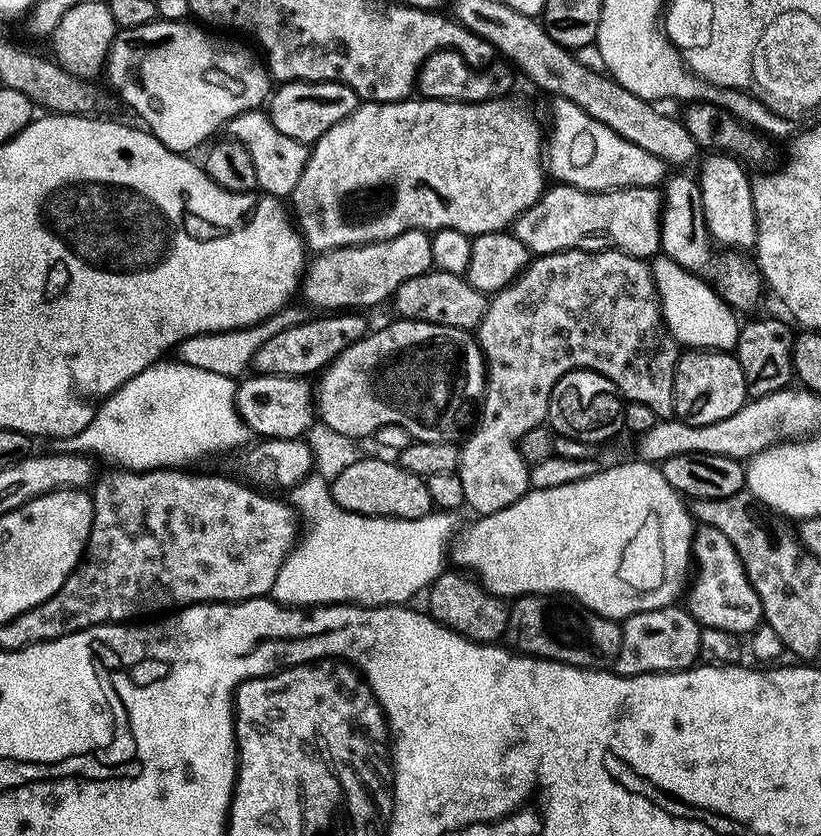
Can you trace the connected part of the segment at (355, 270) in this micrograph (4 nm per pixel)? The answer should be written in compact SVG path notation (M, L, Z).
M425 229L406 230L389 240L358 244L354 248L333 248L309 263L302 280L302 296L316 310L365 310L391 297L410 278L429 271L432 263L432 238Z

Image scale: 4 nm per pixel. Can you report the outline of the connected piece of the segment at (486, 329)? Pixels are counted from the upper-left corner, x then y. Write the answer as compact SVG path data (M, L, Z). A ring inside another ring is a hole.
M571 248L568 252L536 256L518 280L488 300L488 308L474 332L488 363L488 381L484 384L480 425L465 438L464 445L459 445L455 473L462 482L465 505L472 507L477 517L498 514L498 510L506 510L530 491L530 464L520 457L520 439L524 432L547 421L552 388L566 373L578 368L594 369L616 384L621 397L645 404L657 421L673 419L676 414L674 378L681 349L664 326L652 270L641 257L615 250L583 252Z

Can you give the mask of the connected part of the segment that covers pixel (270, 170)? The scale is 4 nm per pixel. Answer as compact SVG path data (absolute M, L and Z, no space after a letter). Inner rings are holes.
M264 110L238 114L233 120L228 121L226 132L250 154L250 162L254 164L256 175L256 188L269 196L291 197L294 186L298 184L298 178L302 176L302 170L308 161L309 145L294 138L286 138L286 134L282 134L278 126L274 126L274 122Z

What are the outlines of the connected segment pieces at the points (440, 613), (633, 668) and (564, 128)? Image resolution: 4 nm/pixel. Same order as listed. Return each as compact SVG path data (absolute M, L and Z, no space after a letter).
M464 570L448 571L441 571L436 581L426 589L428 615L468 640L476 640L480 644L496 644L503 641L508 630L509 605L501 597L488 591L475 575Z
M673 606L646 610L624 617L620 624L622 646L614 671L618 676L645 676L651 672L678 672L691 668L701 659L700 631L702 626L688 612L687 607Z
M559 98L551 102L548 112L552 115L552 125L546 128L546 172L556 184L568 184L587 192L612 192L616 188L656 188L665 179L666 165L654 158L654 154L642 150L642 146L634 146L634 142L626 142L622 134L614 134L610 126L598 122L598 118L590 118L574 102Z

